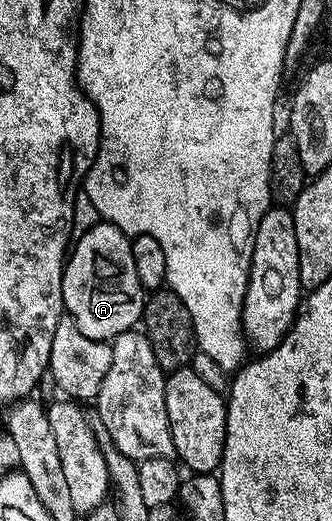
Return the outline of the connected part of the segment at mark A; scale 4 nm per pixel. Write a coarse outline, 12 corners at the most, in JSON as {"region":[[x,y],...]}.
{"region":[[106,221],[74,240],[63,306],[85,337],[143,317],[131,239]]}

